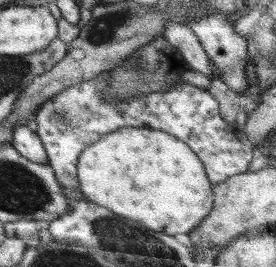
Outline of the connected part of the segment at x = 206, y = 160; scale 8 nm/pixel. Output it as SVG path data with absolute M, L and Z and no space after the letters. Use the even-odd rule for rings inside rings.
M104 71L98 77L70 85L36 110L34 119L38 128L35 132L45 148L47 164L54 168L58 182L66 191L79 188L78 162L83 150L106 134L127 127L162 130L175 135L203 161L207 177L213 184L248 171L252 160L250 144L236 138L236 132L230 130L220 116L219 102L206 89L178 81L165 91L113 101L110 97L103 97L110 74L111 71Z

